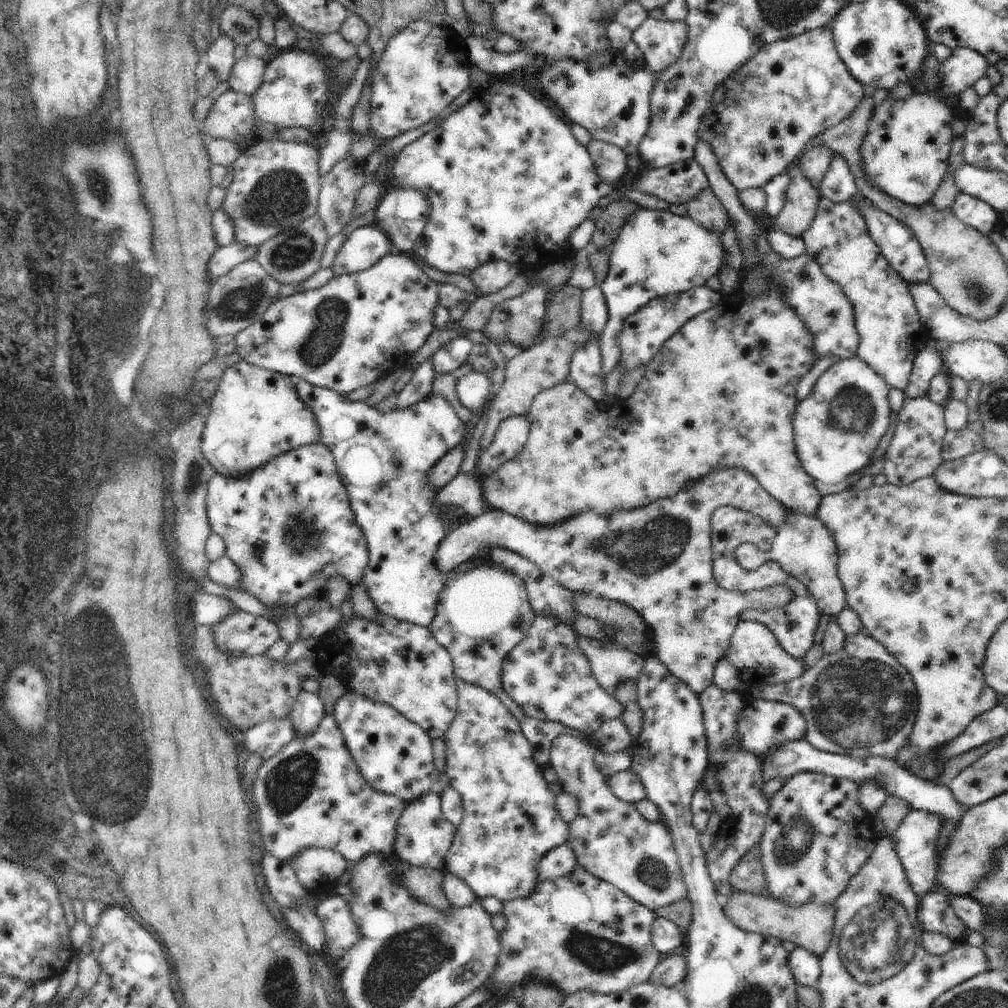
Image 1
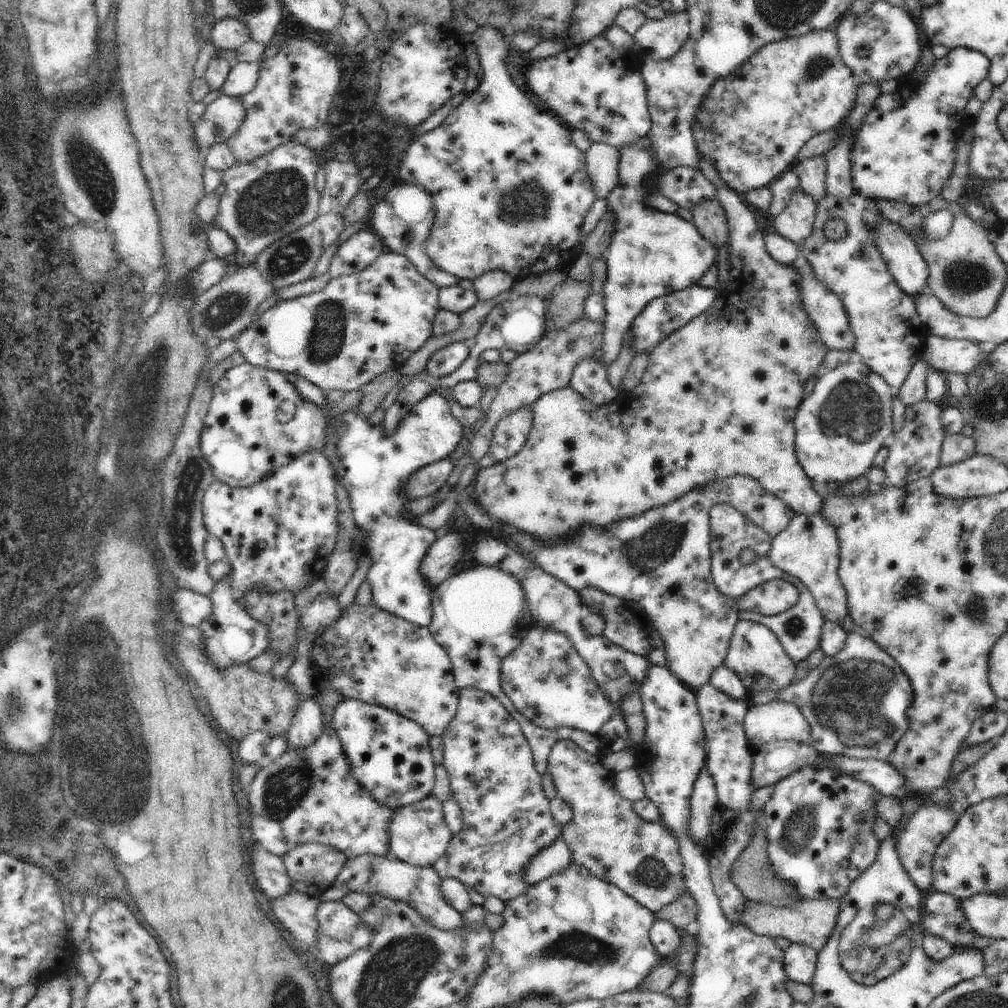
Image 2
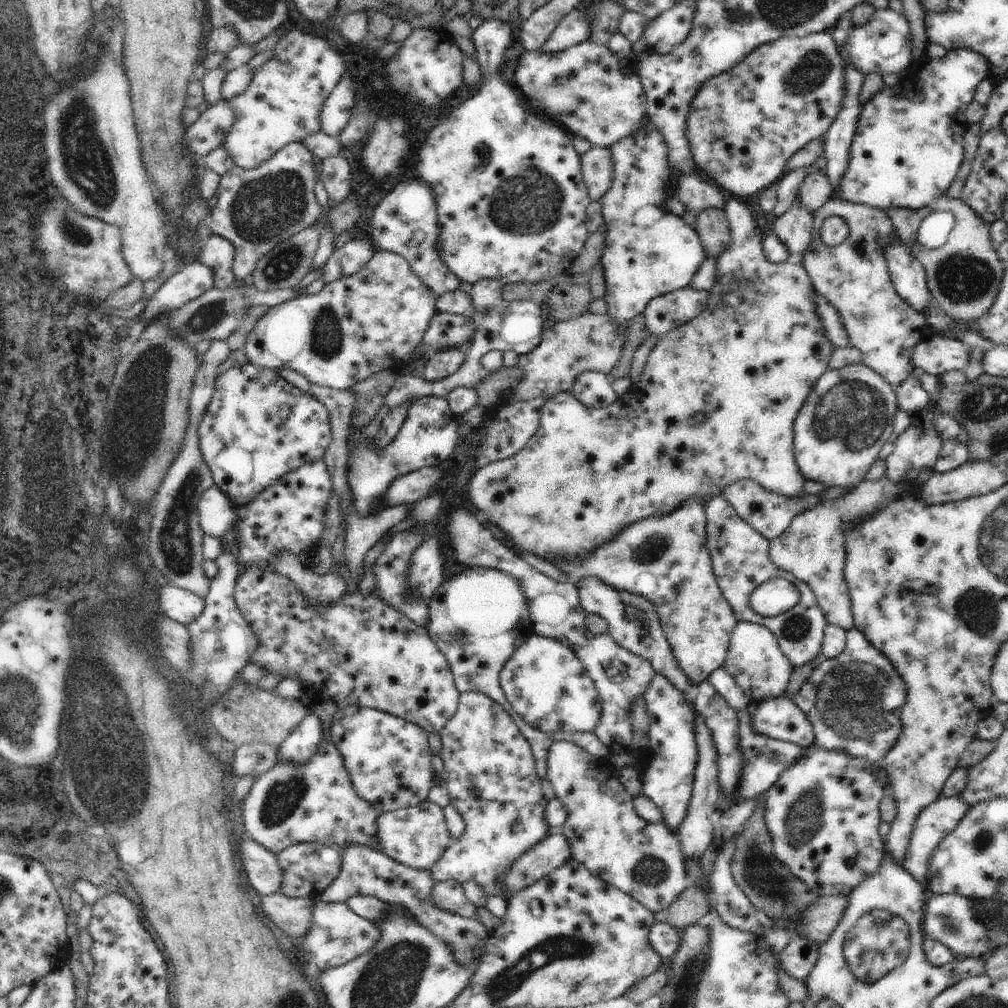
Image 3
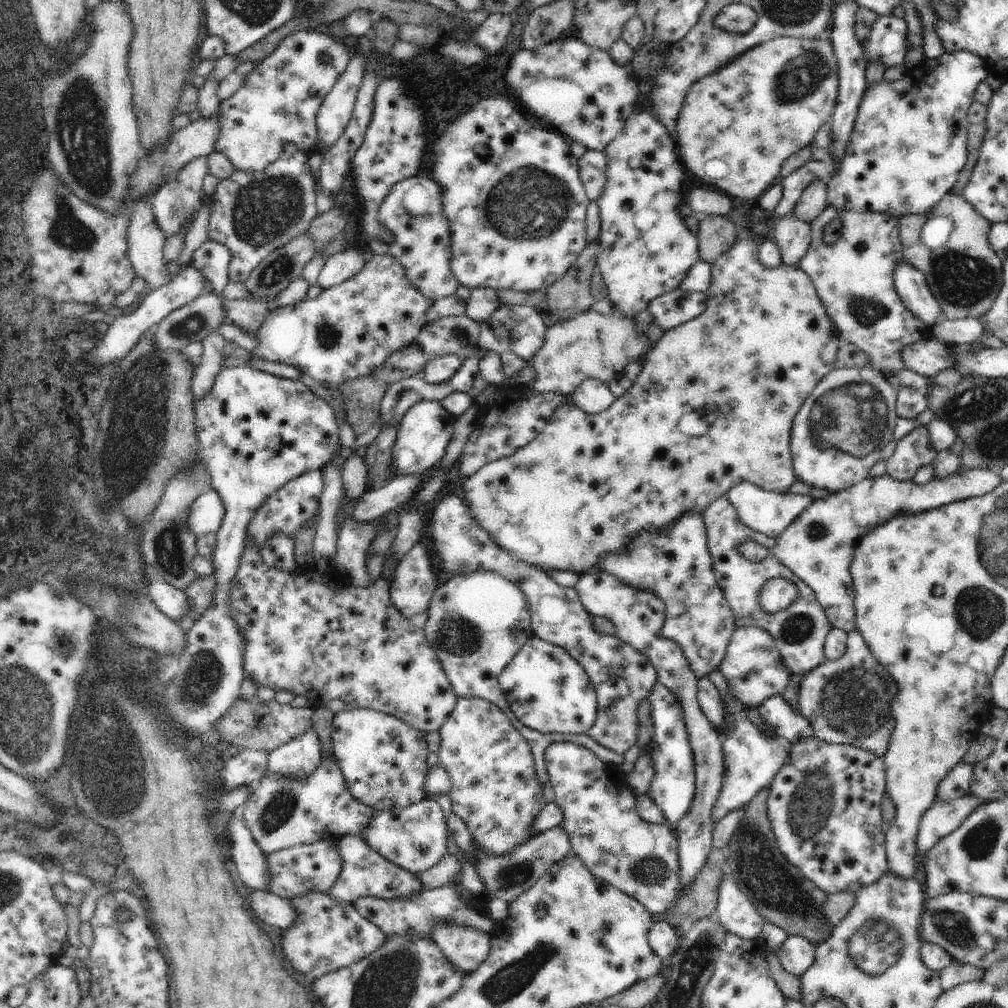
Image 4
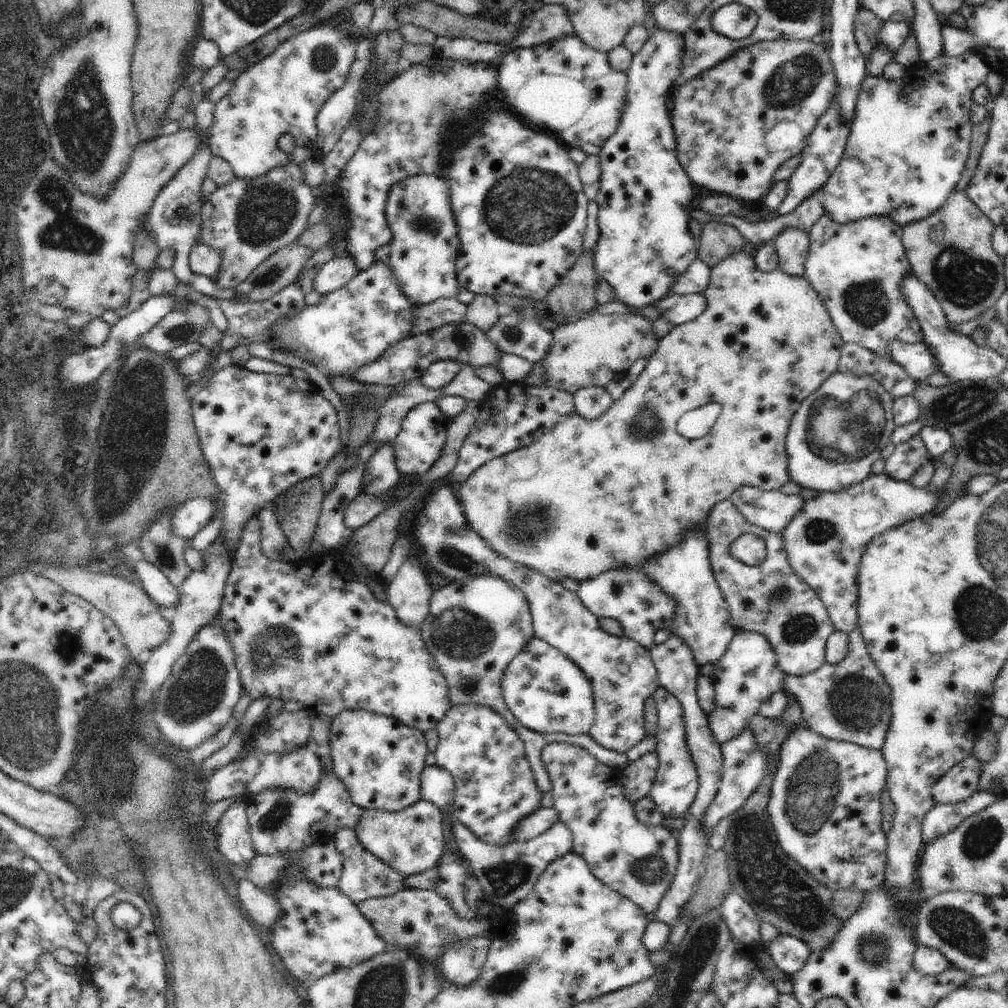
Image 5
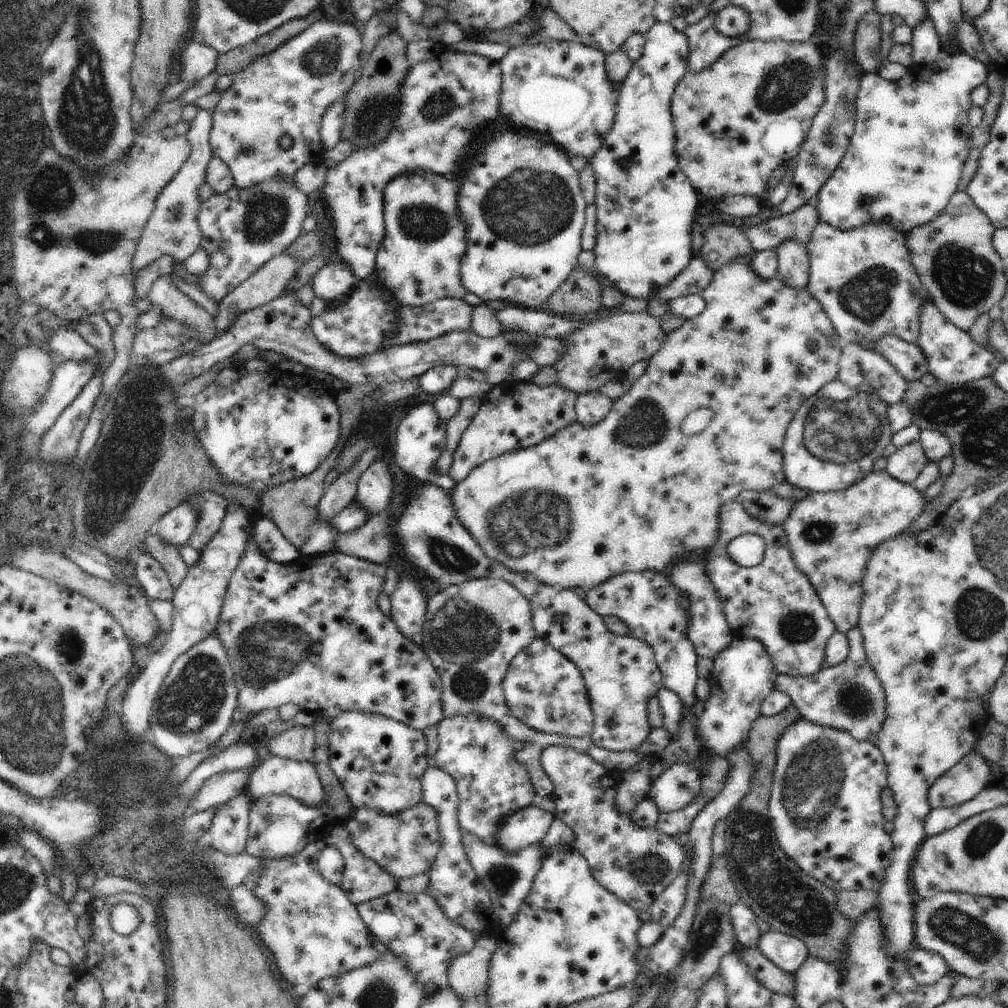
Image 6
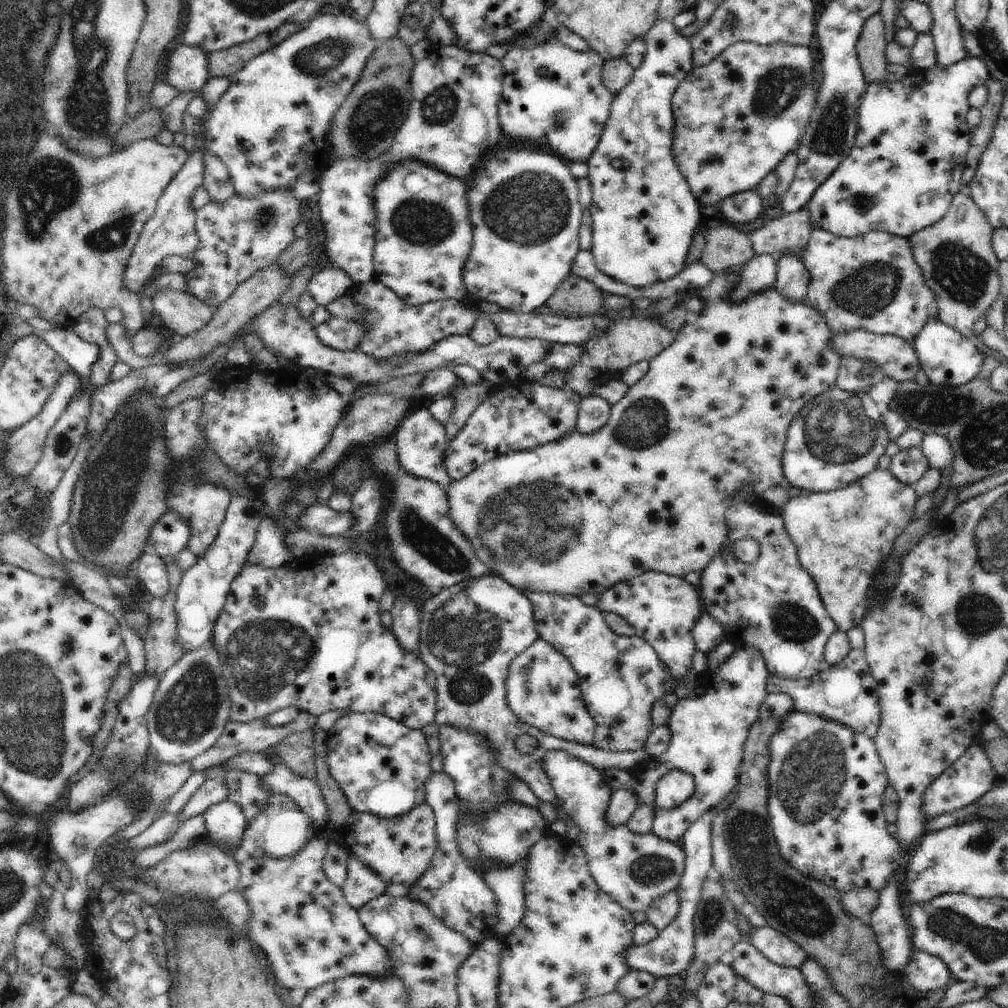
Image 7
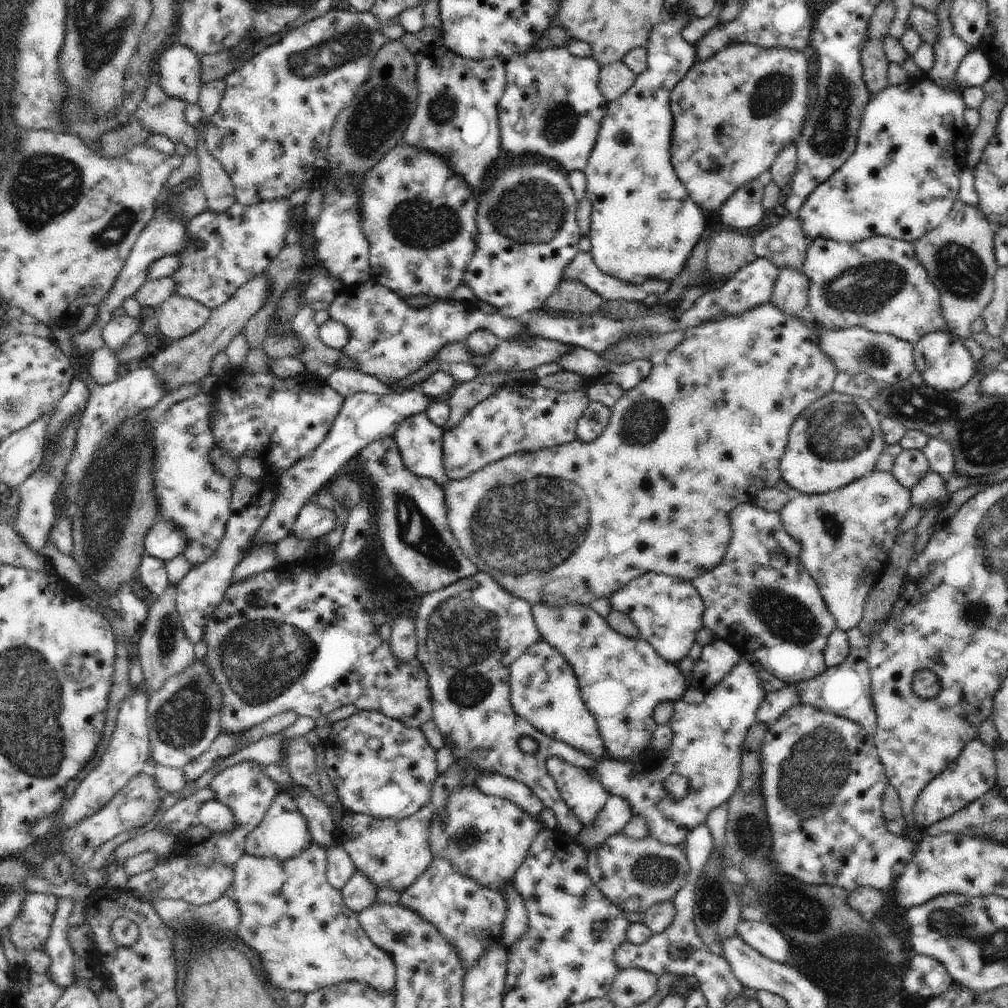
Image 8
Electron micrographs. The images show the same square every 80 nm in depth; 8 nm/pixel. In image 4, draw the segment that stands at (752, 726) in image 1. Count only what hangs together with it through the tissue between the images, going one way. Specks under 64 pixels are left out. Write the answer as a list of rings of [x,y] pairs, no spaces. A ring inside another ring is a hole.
[[[782,695],[766,699],[757,710],[768,728],[779,739],[793,743],[814,735],[811,724],[801,715],[795,713]]]

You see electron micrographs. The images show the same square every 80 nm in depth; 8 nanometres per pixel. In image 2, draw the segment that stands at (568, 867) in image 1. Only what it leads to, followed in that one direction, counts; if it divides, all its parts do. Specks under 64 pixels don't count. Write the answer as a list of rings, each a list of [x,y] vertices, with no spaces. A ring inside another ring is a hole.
[[[560,836],[530,859],[521,874],[522,880],[532,886],[550,875],[562,872],[572,861],[572,853]]]

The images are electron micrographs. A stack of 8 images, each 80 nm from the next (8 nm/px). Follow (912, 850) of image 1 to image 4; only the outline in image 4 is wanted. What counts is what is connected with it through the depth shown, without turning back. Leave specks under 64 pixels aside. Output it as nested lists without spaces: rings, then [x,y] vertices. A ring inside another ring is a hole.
[[[966,795],[953,801],[936,799],[935,803],[922,815],[917,834],[917,862],[925,859],[925,854],[939,840],[954,832],[967,816],[970,816],[984,800],[974,795]]]

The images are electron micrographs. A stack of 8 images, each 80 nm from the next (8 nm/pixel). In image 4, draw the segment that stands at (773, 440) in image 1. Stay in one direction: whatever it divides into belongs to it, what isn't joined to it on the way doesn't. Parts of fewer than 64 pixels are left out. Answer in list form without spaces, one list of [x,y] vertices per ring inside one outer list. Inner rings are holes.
[[[736,209],[730,212],[729,218],[737,226],[738,240],[711,266],[712,282],[706,292],[706,310],[695,319],[667,330],[662,335],[652,350],[646,354],[642,370],[626,394],[617,398],[604,412],[595,415],[580,410],[571,398],[567,398],[567,402],[554,411],[550,422],[547,422],[545,429],[532,442],[510,456],[485,464],[476,474],[466,478],[462,490],[468,502],[467,509],[470,516],[490,535],[496,546],[508,552],[514,562],[527,562],[545,573],[549,570],[569,570],[580,576],[596,569],[605,555],[626,553],[626,549],[633,544],[638,533],[665,529],[686,513],[702,515],[712,502],[724,497],[738,483],[748,481],[767,491],[785,493],[797,479],[790,448],[792,423],[802,403],[810,396],[816,385],[836,369],[838,349],[843,341],[838,336],[835,324],[826,312],[826,307],[817,295],[811,278],[798,267],[780,265],[771,269],[766,268],[759,261],[759,249],[749,233],[748,219],[746,220]],[[704,404],[719,406],[719,415],[712,428],[702,436],[688,436],[680,432],[677,427],[679,418],[697,408],[702,408]]]

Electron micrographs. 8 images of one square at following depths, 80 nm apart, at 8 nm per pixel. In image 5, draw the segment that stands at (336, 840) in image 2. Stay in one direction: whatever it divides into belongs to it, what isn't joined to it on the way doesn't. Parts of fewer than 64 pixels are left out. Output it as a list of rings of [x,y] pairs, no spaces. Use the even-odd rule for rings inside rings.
[[[323,772],[315,790],[308,795],[290,789],[266,789],[259,795],[249,796],[247,819],[251,843],[258,855],[295,853],[316,843],[332,841],[337,830],[353,829],[363,810],[350,800],[344,783],[333,772]]]

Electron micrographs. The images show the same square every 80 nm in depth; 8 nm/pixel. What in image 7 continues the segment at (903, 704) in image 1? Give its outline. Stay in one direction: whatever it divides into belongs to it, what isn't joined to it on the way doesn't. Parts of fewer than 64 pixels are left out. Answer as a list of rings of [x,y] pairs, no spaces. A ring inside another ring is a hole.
[[[858,625],[847,634],[849,653],[846,658],[834,666],[824,667],[818,674],[809,679],[781,679],[770,675],[767,678],[767,689],[770,693],[786,693],[792,697],[794,710],[817,714],[850,726],[856,732],[874,738],[880,724],[880,707],[876,680],[872,676],[865,653],[865,634]]]

